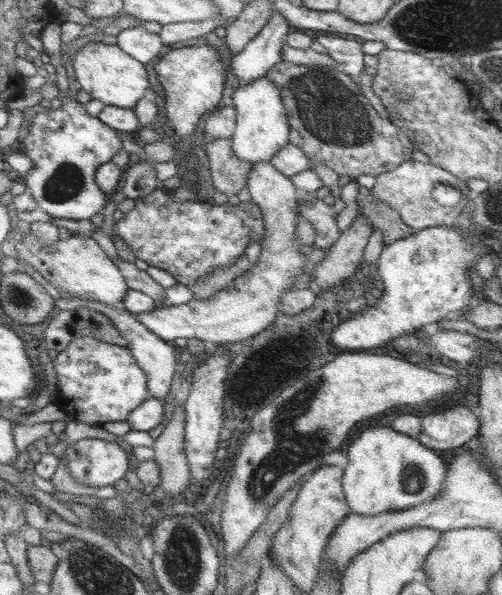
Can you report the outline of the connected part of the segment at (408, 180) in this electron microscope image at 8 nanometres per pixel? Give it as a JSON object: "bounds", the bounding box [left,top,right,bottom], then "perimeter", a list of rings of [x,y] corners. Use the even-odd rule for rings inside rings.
{"bounds":[370,158,474,232],"perimeter":[[[413,158],[402,162],[389,172],[377,175],[375,180],[376,183],[370,188],[371,194],[373,194],[379,202],[383,202],[383,204],[386,204],[389,208],[398,212],[402,221],[409,226],[409,228],[412,228],[414,232],[433,228],[433,226],[454,226],[463,207],[465,207],[465,202],[467,202],[469,197],[474,196],[474,193],[468,188],[466,183],[461,182],[457,176],[453,176],[453,174],[443,170],[439,166],[415,161]],[[439,184],[451,186],[451,188],[455,188],[455,190],[461,190],[464,199],[460,199],[457,204],[443,206],[443,204],[433,199],[433,187],[435,186],[435,188],[437,188]]]}

